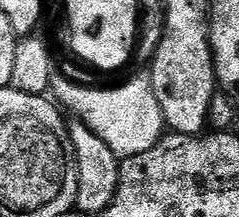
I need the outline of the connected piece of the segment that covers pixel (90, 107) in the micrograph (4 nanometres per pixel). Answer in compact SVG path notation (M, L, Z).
M58 78L55 83L55 95L62 108L70 107L76 118L87 124L91 130L121 159L130 159L139 153L147 153L163 137L166 130L165 118L155 101L153 86L148 78L133 79L122 87L113 87L110 91L92 91L89 87L80 87L69 79Z

